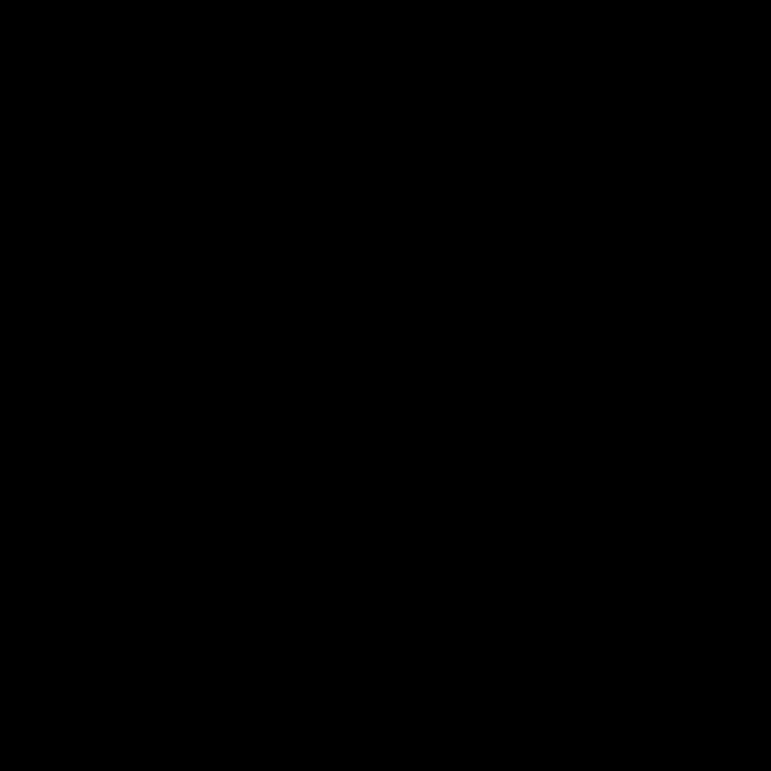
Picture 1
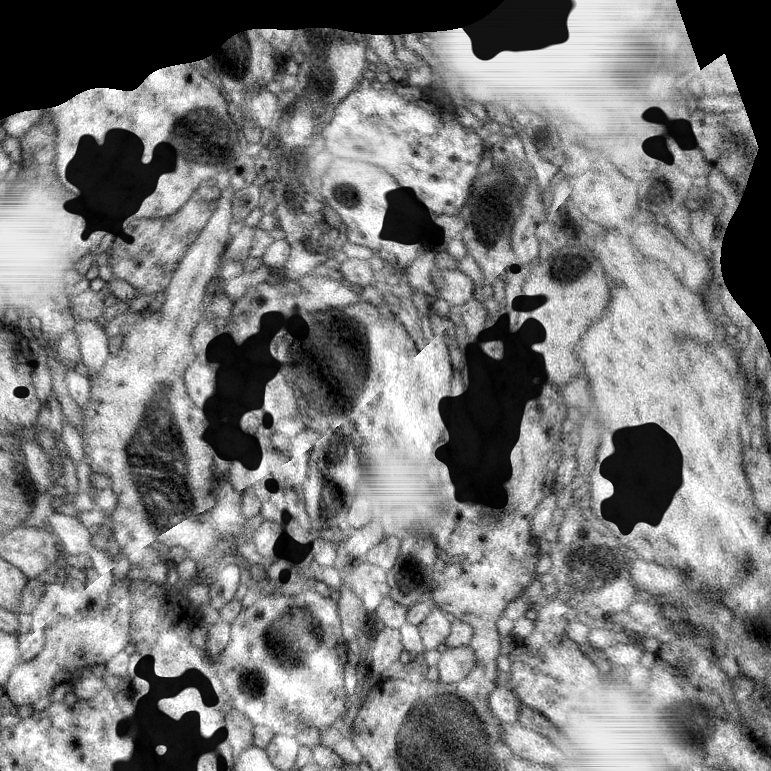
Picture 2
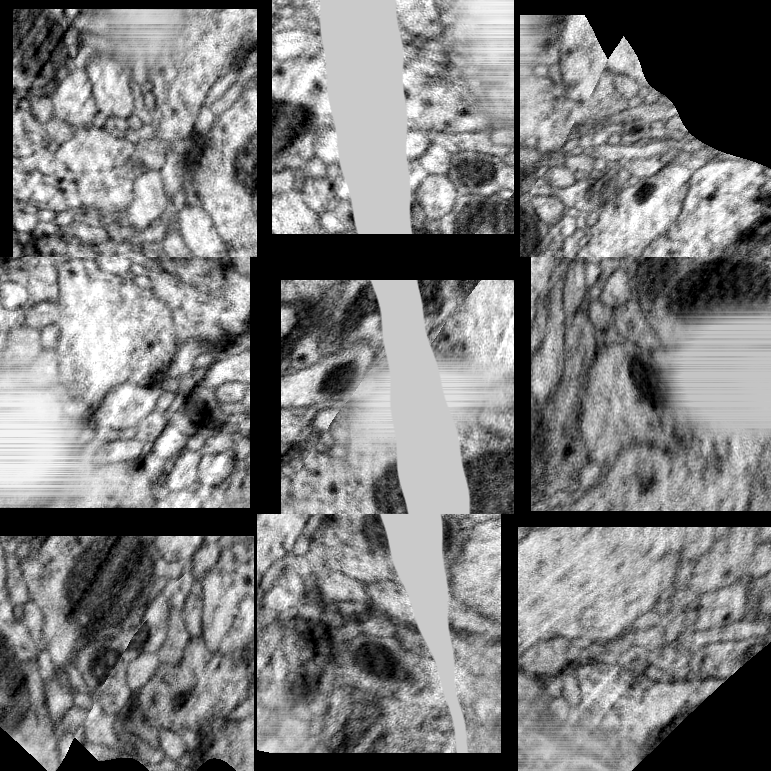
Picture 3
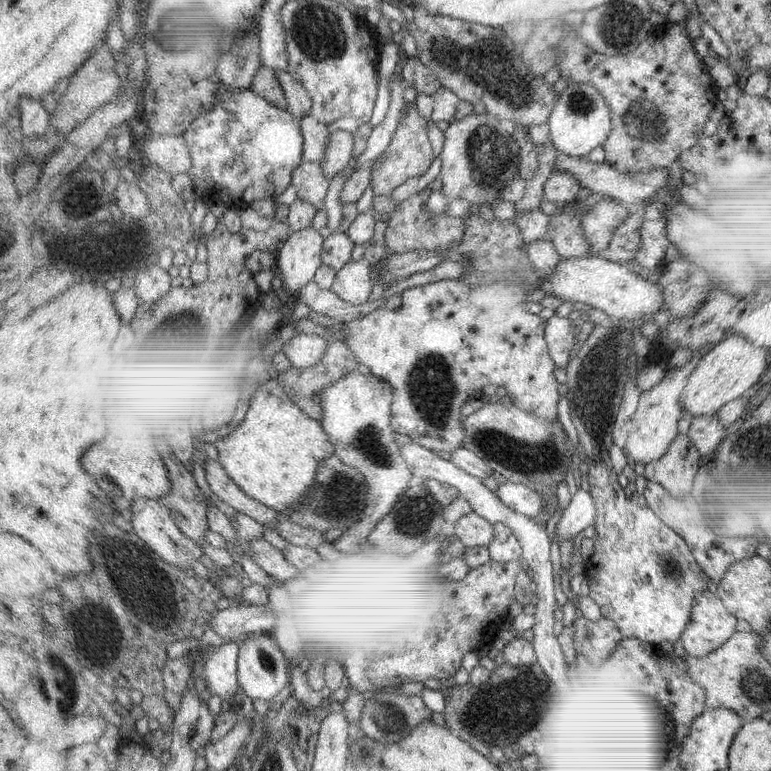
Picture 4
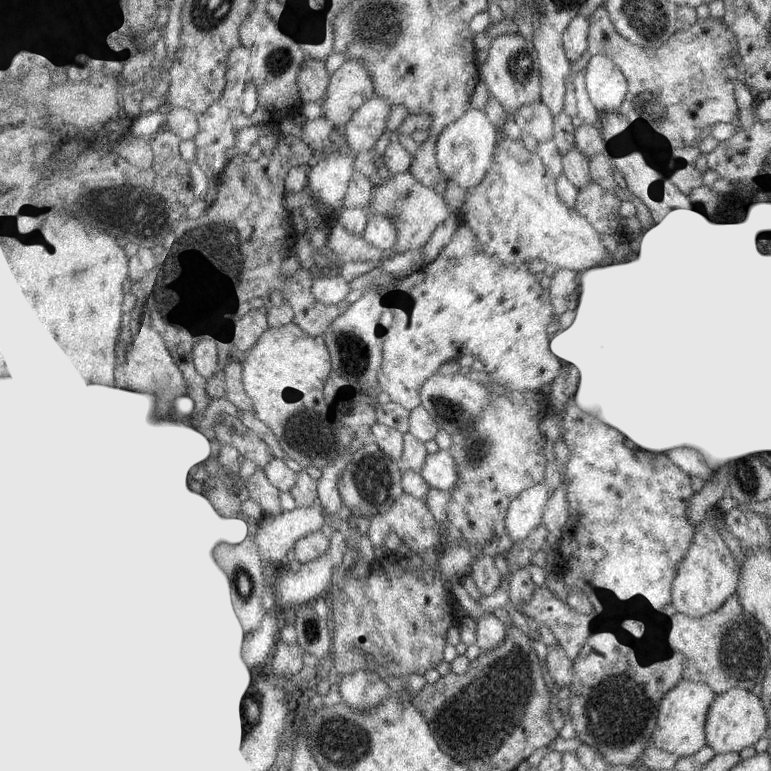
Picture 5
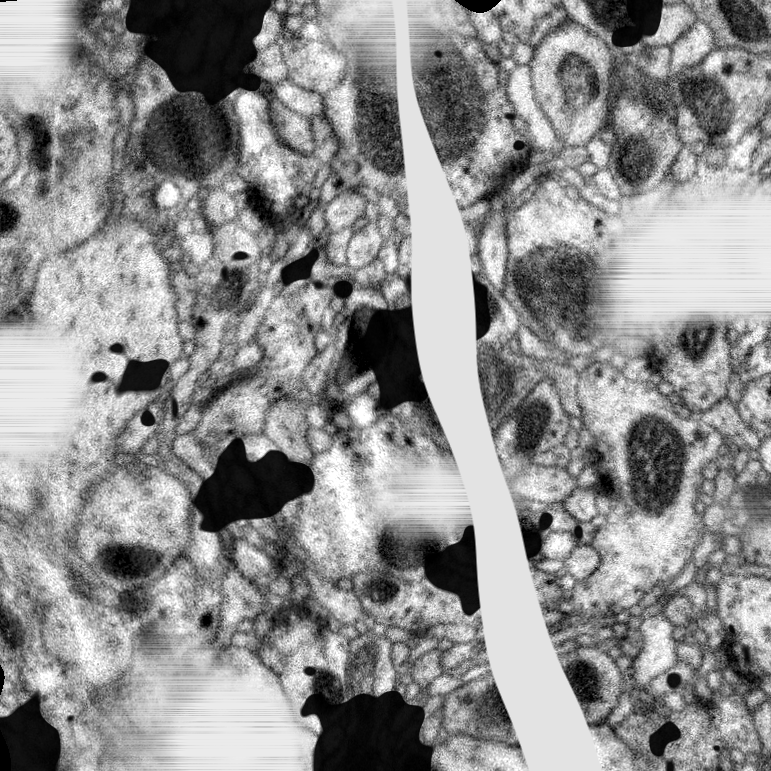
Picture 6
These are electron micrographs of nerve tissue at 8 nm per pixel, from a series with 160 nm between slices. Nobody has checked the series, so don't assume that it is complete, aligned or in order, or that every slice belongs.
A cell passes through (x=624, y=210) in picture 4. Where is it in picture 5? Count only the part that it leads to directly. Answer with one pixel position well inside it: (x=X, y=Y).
(x=599, y=207)

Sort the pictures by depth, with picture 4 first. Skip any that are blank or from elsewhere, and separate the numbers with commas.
4, 5, 3, 2, 6

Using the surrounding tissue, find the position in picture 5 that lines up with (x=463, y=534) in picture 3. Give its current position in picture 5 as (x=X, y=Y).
(x=128, y=243)

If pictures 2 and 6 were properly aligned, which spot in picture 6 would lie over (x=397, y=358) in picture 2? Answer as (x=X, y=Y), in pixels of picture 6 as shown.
(x=335, y=531)

